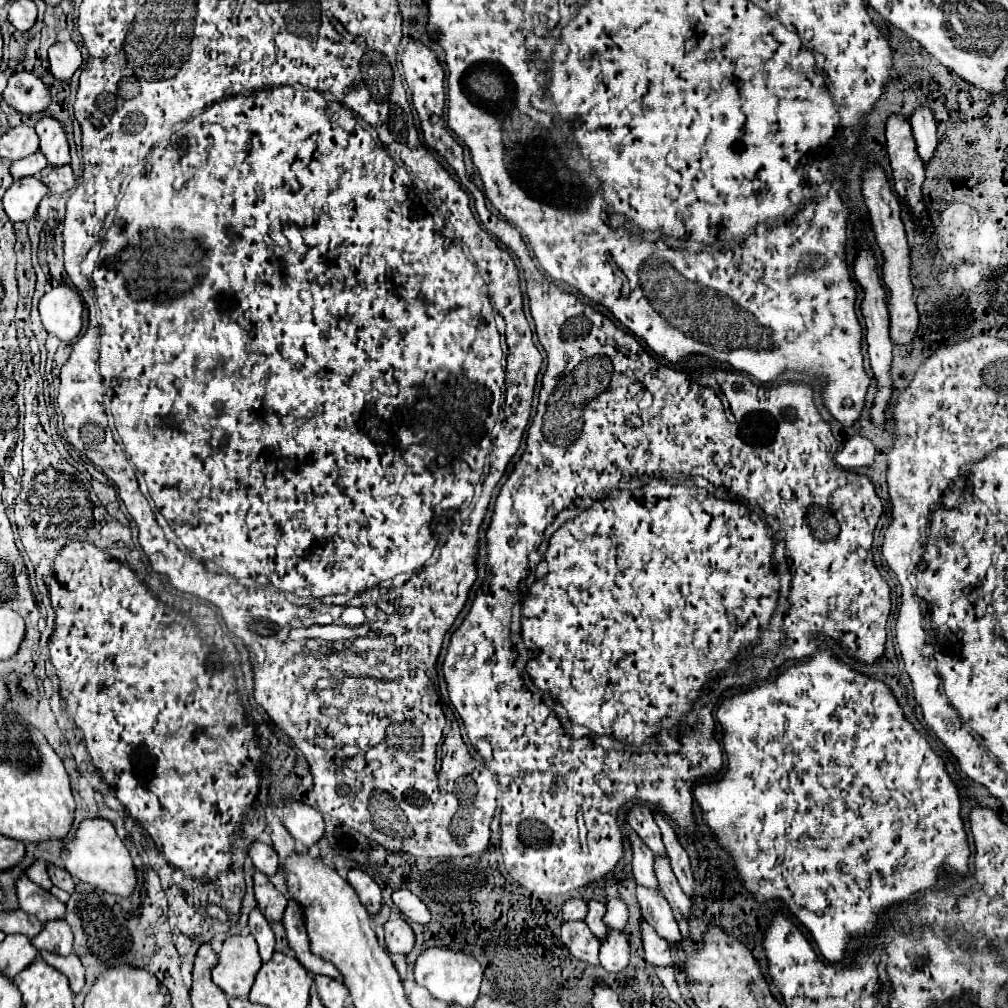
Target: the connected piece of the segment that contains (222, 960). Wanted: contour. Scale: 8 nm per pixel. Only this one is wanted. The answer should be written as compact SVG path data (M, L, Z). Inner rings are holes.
M230 936L224 940L218 964L212 970L214 984L230 998L248 998L254 978L262 966L252 936Z

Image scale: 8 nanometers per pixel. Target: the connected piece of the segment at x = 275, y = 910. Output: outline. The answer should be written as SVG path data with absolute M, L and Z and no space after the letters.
M256 872L254 874L254 892L256 892L256 902L260 912L266 916L268 922L282 922L284 918L284 908L288 904L286 896L278 892L268 876Z

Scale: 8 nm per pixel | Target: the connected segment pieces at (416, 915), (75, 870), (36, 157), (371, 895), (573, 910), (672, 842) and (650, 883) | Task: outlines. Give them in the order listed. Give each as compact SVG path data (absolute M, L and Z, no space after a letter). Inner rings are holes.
M396 890L396 892L392 894L392 900L394 900L394 904L398 906L398 910L400 910L406 918L410 918L410 920L414 920L414 922L418 922L418 924L428 924L428 922L430 922L430 918L432 918L430 910L428 910L426 904L424 904L416 894L412 894L410 890Z
M86 818L80 822L76 834L72 840L66 842L66 846L60 852L62 866L74 876L76 880L90 882L98 886L104 892L116 894L116 896L130 896L136 886L136 870L130 858L128 848L120 840L120 836L114 830L114 824L106 818Z
M34 152L32 156L26 156L18 162L12 162L10 166L10 174L14 180L20 180L20 178L26 178L26 176L40 176L42 168L46 166L46 160L42 156L42 152Z
M350 870L346 876L348 884L356 890L360 902L366 906L366 910L374 916L380 912L380 886L362 870Z
M572 898L562 906L562 912L564 912L564 920L584 920L584 916L588 912L586 900Z
M658 812L654 814L656 818L656 824L660 826L662 830L662 840L664 840L664 846L668 850L668 858L670 858L670 864L672 864L672 870L678 878L678 884L682 886L682 890L686 892L686 896L694 898L694 876L692 876L692 870L690 870L690 860L688 860L688 854L686 850L680 846L672 826L666 822L664 816L660 816Z
M626 824L626 830L630 834L632 852L634 852L632 870L634 870L636 882L644 888L658 890L658 880L656 880L656 874L654 874L654 852L636 836L636 832L628 824Z

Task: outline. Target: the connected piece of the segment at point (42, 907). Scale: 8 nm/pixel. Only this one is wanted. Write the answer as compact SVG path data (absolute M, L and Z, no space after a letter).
M22 874L16 882L16 892L18 892L18 904L24 912L36 916L40 922L46 920L58 920L64 916L66 908L64 904L52 896L48 890L44 890L42 886L34 884L26 874Z

